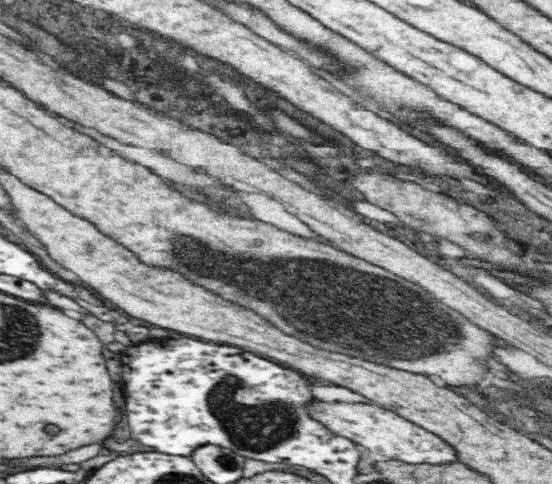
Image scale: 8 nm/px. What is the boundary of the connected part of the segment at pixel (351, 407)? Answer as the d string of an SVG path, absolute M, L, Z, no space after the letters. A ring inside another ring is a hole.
M317 400L307 410L309 412L306 414L315 418L318 424L323 424L330 433L347 438L355 444L361 444L371 452L381 452L392 461L409 462L411 465L457 462L457 458L453 458L453 450L449 450L449 446L445 446L441 438L429 434L427 430L421 430L414 422L379 405L345 402L327 404Z

